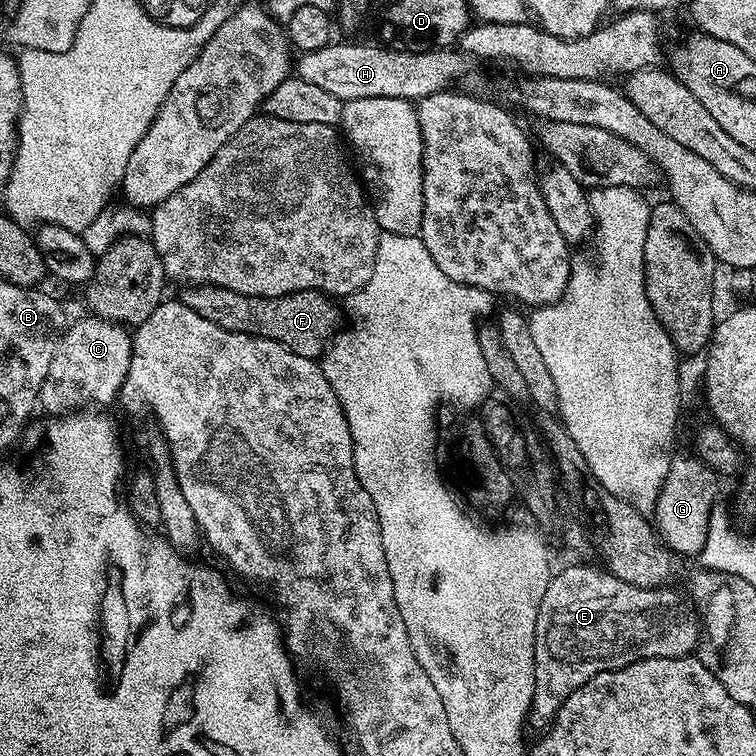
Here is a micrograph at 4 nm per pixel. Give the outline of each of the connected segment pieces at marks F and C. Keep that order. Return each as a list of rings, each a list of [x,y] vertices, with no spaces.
[[[194,284],[181,289],[178,299],[190,306],[194,314],[202,314],[206,322],[214,322],[214,326],[222,326],[222,330],[270,338],[286,346],[294,354],[311,360],[323,357],[324,349],[342,324],[341,309],[339,308],[339,312],[332,305],[335,303],[322,292],[291,292],[285,296],[266,298],[238,294],[234,290],[226,290],[213,284]]]
[[[84,314],[81,320],[76,320],[68,329],[59,333],[54,358],[50,358],[50,370],[46,370],[46,378],[40,387],[38,401],[41,409],[45,408],[49,417],[55,418],[87,409],[89,406],[104,406],[115,396],[121,395],[124,379],[130,370],[132,357],[132,337],[129,329],[122,324],[115,324],[112,320],[104,320],[100,316]]]

